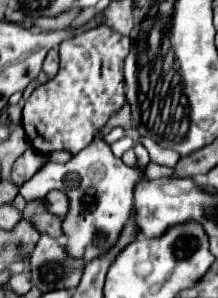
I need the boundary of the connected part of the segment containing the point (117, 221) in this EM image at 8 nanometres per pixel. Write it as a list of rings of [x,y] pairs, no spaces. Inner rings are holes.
[[[95,138],[90,145],[75,154],[64,165],[48,161],[30,181],[26,181],[20,187],[20,193],[26,201],[44,197],[52,189],[58,189],[68,195],[70,205],[62,221],[64,237],[60,239],[64,251],[68,251],[68,257],[82,259],[84,265],[88,265],[88,261],[94,261],[96,257],[108,253],[108,249],[116,245],[116,239],[120,239],[120,233],[132,213],[134,188],[140,181],[146,179],[142,170],[150,161],[144,145],[136,143],[134,151],[138,157],[137,168],[127,166],[121,158],[113,155],[110,145],[107,145],[102,138]]]

